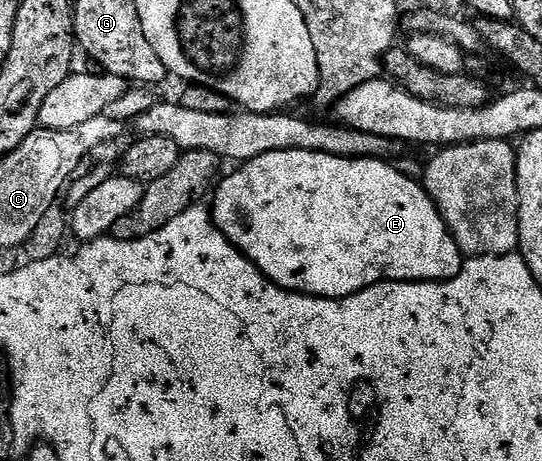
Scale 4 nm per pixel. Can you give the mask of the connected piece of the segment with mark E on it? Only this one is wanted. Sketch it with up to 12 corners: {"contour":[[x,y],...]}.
{"contour":[[272,151],[212,216],[309,297],[450,281],[462,250],[377,157]]}

